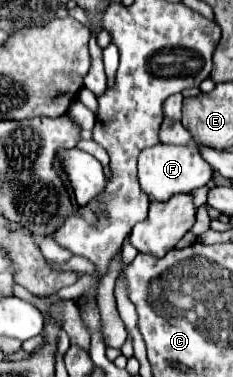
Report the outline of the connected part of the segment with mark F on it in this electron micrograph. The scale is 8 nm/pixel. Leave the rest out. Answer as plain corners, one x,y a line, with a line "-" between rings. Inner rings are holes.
191,142
187,146
157,144
157,146
151,146
151,148
145,148
139,154
139,182
141,182
141,190
149,196
149,200
165,202
173,194
193,192
193,190
205,186
211,180
211,176
213,176
213,170
201,158
195,142

